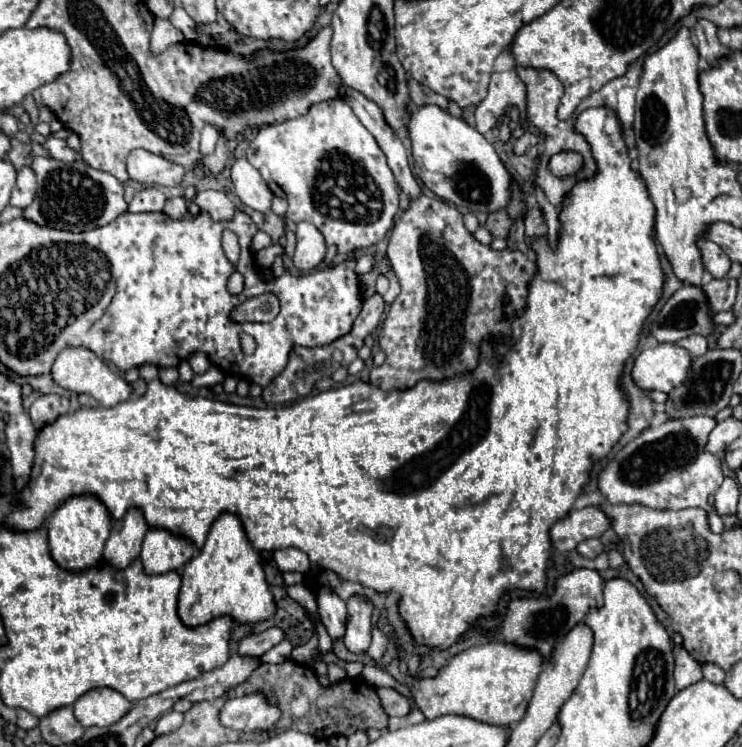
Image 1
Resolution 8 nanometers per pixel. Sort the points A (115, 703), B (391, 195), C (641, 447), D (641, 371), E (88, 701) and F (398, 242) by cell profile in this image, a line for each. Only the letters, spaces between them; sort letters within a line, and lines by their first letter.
A E
B
C
D
F

